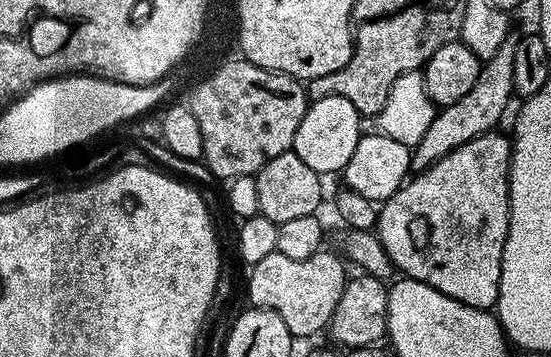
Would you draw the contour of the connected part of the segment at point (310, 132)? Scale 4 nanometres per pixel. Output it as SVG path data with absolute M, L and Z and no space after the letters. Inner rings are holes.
M331 95L327 99L312 102L303 115L303 123L299 123L299 131L295 131L295 139L291 152L299 155L311 171L328 175L340 174L347 167L351 155L355 155L355 147L363 135L363 118L351 99L343 99L339 95Z

